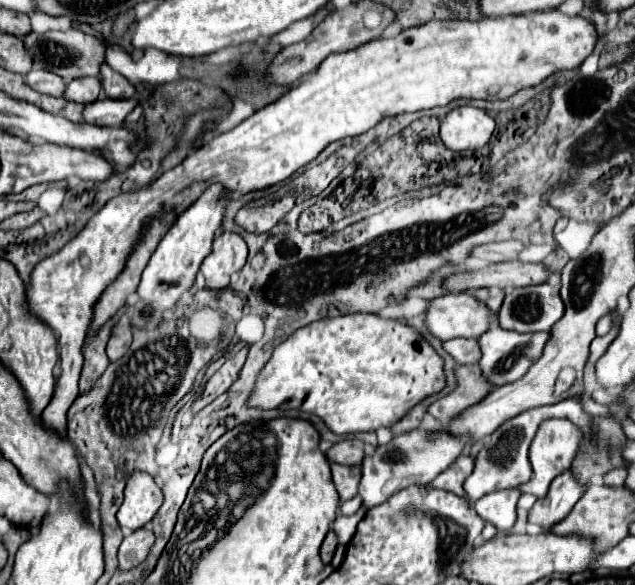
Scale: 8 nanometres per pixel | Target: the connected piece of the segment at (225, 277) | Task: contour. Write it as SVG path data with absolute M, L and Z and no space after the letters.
M222 232L216 236L212 252L204 258L200 272L206 278L208 288L224 288L230 282L230 276L246 264L248 246L244 238L236 232Z

